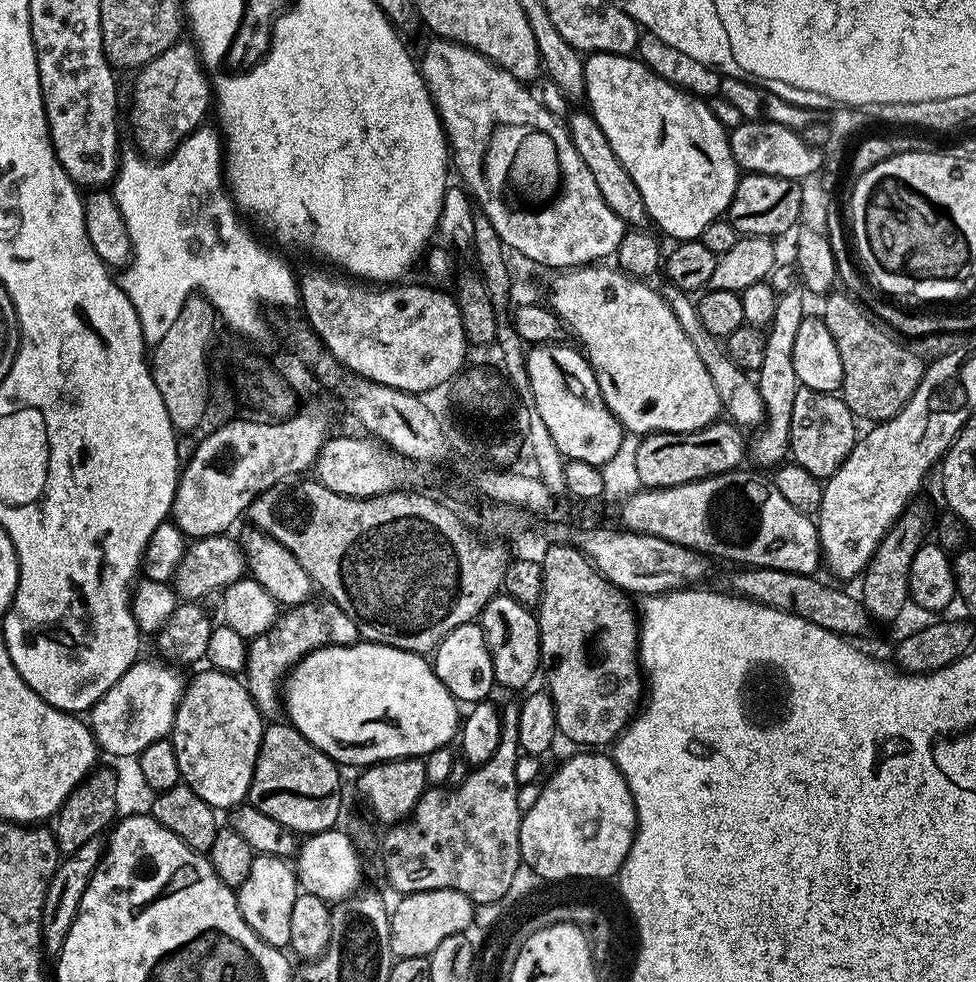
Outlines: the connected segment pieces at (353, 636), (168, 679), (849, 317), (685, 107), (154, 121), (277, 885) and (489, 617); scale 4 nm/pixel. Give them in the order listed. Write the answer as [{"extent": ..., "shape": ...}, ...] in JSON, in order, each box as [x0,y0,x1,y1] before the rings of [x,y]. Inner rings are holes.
[{"extent":[246,598,361,722],"shape":[[[313,598],[307,604],[289,607],[287,612],[269,632],[251,637],[248,647],[246,669],[248,693],[252,695],[252,701],[255,702],[260,715],[268,722],[275,721],[279,717],[276,716],[279,712],[281,715],[282,681],[291,673],[295,665],[319,648],[350,646],[361,639],[356,623],[327,598]]]},{"extent":[88,659,186,758],"shape":[[[137,659],[88,712],[88,724],[101,751],[124,758],[137,757],[154,741],[165,739],[176,720],[177,706],[186,689],[186,680],[158,660]]]},{"extent":[822,294,925,422],"shape":[[[847,294],[832,296],[824,304],[822,319],[830,330],[842,359],[843,386],[840,391],[848,409],[857,419],[883,422],[904,408],[924,377],[925,365],[904,345],[896,342],[887,331],[882,332],[877,321],[856,305]]]},{"extent":[583,52,738,242],"shape":[[[594,52],[583,61],[584,63],[584,91],[587,107],[590,113],[597,120],[598,126],[609,139],[610,146],[613,147],[614,154],[621,160],[622,166],[629,172],[630,178],[634,180],[634,185],[641,191],[642,202],[645,203],[647,215],[653,222],[661,228],[668,236],[673,236],[673,241],[683,242],[703,237],[706,226],[710,226],[715,220],[721,219],[727,213],[728,203],[732,201],[732,195],[736,189],[738,179],[738,169],[736,160],[732,156],[732,147],[728,141],[729,133],[720,124],[719,119],[712,113],[709,105],[701,97],[693,96],[690,92],[684,92],[680,88],[675,88],[670,82],[666,82],[658,74],[654,74],[644,65],[643,60],[633,58],[631,55],[619,56],[613,52]]]},{"extent":[136,42,214,153],"shape":[[[185,42],[172,44],[158,58],[139,69],[136,80],[136,118],[142,138],[140,144],[152,152],[167,153],[179,139],[196,131],[205,123],[208,100],[213,99],[214,88],[210,76],[200,65],[202,56]],[[169,147],[169,148],[168,148]],[[168,148],[168,149],[167,149]]]},{"extent":[236,854,298,950],"shape":[[[256,854],[252,857],[250,872],[236,892],[240,903],[242,918],[270,946],[284,950],[290,945],[290,914],[294,911],[294,902],[298,895],[298,881],[287,859],[279,856]]]},{"extent":[478,594,540,688],"shape":[[[497,594],[487,602],[478,622],[491,650],[497,683],[508,688],[520,688],[526,685],[540,668],[540,627],[535,613],[527,606],[518,603],[507,594]]]}]

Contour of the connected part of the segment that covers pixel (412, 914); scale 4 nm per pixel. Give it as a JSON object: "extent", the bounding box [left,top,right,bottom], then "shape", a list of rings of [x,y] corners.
{"extent":[390,888,473,958],"shape":[[[453,888],[409,892],[399,897],[400,901],[390,912],[390,946],[393,957],[414,958],[432,955],[432,951],[451,936],[467,933],[473,927],[472,899]]]}

